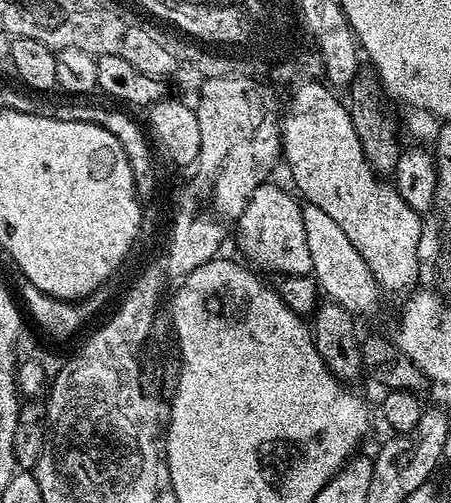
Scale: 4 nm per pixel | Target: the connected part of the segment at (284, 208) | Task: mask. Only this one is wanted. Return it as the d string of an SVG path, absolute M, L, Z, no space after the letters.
M261 185L256 188L248 207L238 220L240 251L255 270L269 271L275 277L312 275L310 249L306 249L306 225L301 204L295 194L287 195L280 187Z

